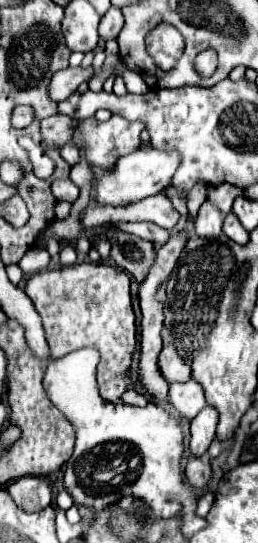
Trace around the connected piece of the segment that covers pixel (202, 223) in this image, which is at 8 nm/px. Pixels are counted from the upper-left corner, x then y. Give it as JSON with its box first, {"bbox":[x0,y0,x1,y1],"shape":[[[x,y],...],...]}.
{"bbox":[194,202,224,238],"shape":[[[204,202],[198,210],[194,228],[196,228],[196,236],[202,238],[214,238],[220,236],[222,232],[222,222],[224,222],[224,214],[218,210],[218,206],[214,206],[212,202]]]}

